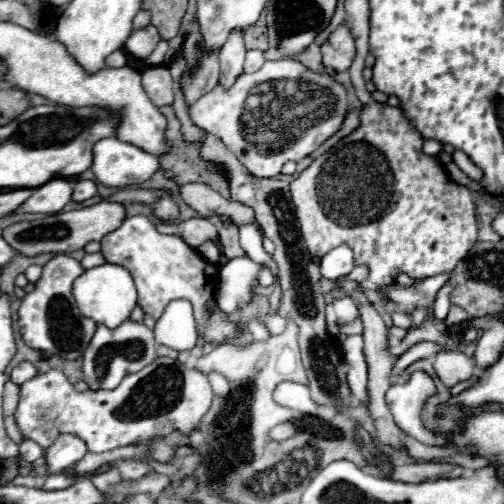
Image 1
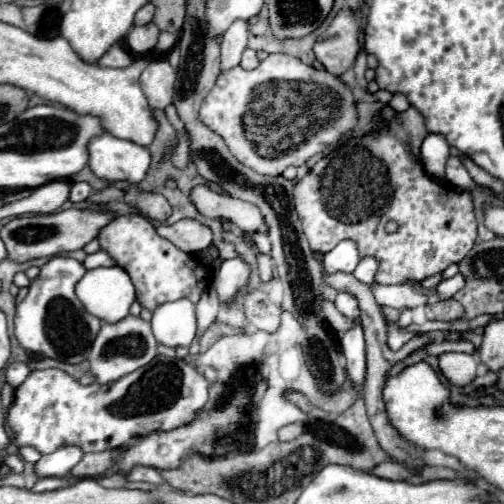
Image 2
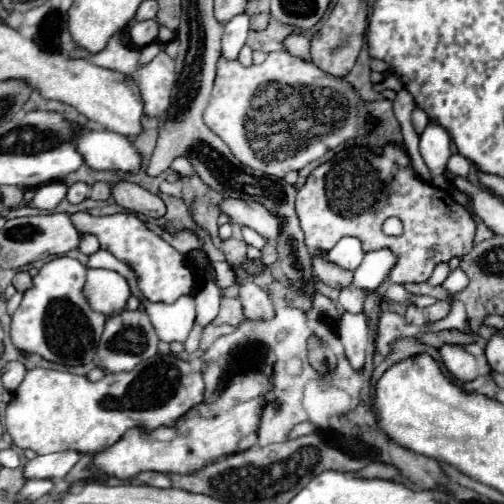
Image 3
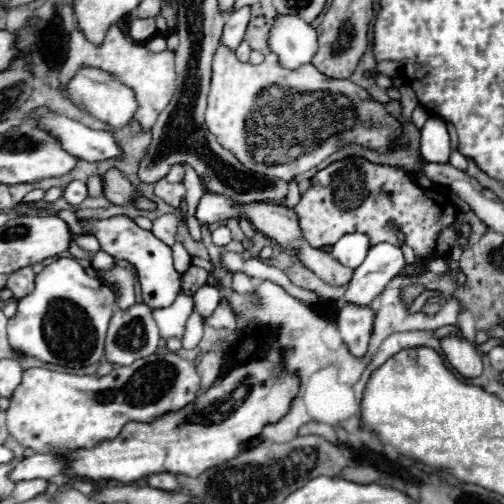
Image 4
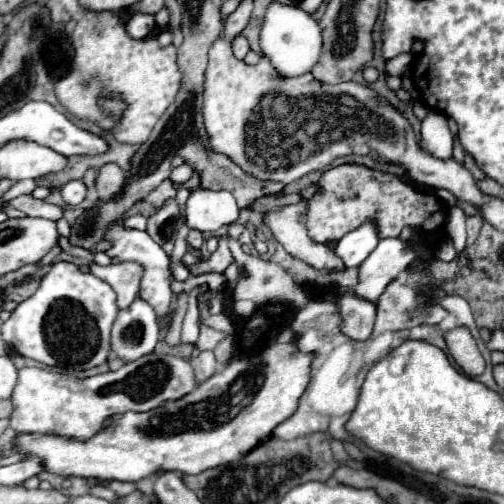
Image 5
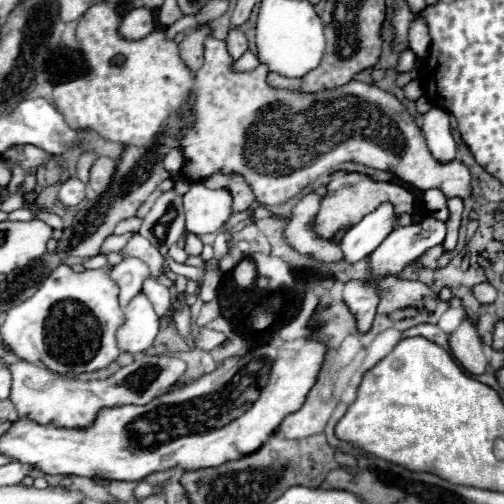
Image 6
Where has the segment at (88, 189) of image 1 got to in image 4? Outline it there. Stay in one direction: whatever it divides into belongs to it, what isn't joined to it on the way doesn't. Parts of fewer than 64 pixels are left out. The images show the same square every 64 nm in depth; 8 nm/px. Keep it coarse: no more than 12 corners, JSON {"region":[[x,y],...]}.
{"region":[[70,182],[64,198],[72,206],[78,206],[88,188],[84,182]]}

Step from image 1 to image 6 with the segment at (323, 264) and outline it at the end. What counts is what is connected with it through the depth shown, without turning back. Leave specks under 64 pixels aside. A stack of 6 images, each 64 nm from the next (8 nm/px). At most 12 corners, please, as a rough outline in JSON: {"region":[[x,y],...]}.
{"region":[[382,204],[342,236],[348,264],[370,256],[396,228],[394,208]]}

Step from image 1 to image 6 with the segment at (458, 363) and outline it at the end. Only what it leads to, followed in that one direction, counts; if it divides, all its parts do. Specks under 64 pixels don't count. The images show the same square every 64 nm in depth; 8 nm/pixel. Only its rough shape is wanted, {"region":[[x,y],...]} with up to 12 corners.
{"region":[[470,320],[448,338],[454,358],[470,374],[482,374],[488,360]]}

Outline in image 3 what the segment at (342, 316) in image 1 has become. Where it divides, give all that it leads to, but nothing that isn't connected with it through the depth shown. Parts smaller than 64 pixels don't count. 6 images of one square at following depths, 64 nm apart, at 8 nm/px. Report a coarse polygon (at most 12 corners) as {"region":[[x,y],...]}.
{"region":[[352,284],[340,292],[342,312],[362,312],[362,290]]}

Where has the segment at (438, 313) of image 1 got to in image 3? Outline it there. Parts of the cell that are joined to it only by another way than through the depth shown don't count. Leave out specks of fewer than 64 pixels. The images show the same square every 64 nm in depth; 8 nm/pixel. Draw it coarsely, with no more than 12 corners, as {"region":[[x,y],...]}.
{"region":[[459,267],[442,286],[452,295],[466,288],[469,279]]}

